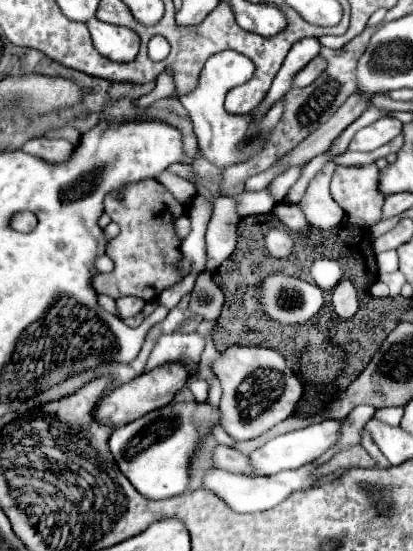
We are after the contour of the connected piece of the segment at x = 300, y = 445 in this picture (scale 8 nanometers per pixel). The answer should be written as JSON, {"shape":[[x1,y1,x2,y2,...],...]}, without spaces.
{"shape":[[323,420,319,424,311,424,307,428,287,432,283,436,269,440,265,446,261,446,249,454,251,476,275,476,277,472,295,470,295,468,301,468,301,466,313,462,315,458,319,458,325,450,329,450,335,444,341,424,343,424,343,420]]}

